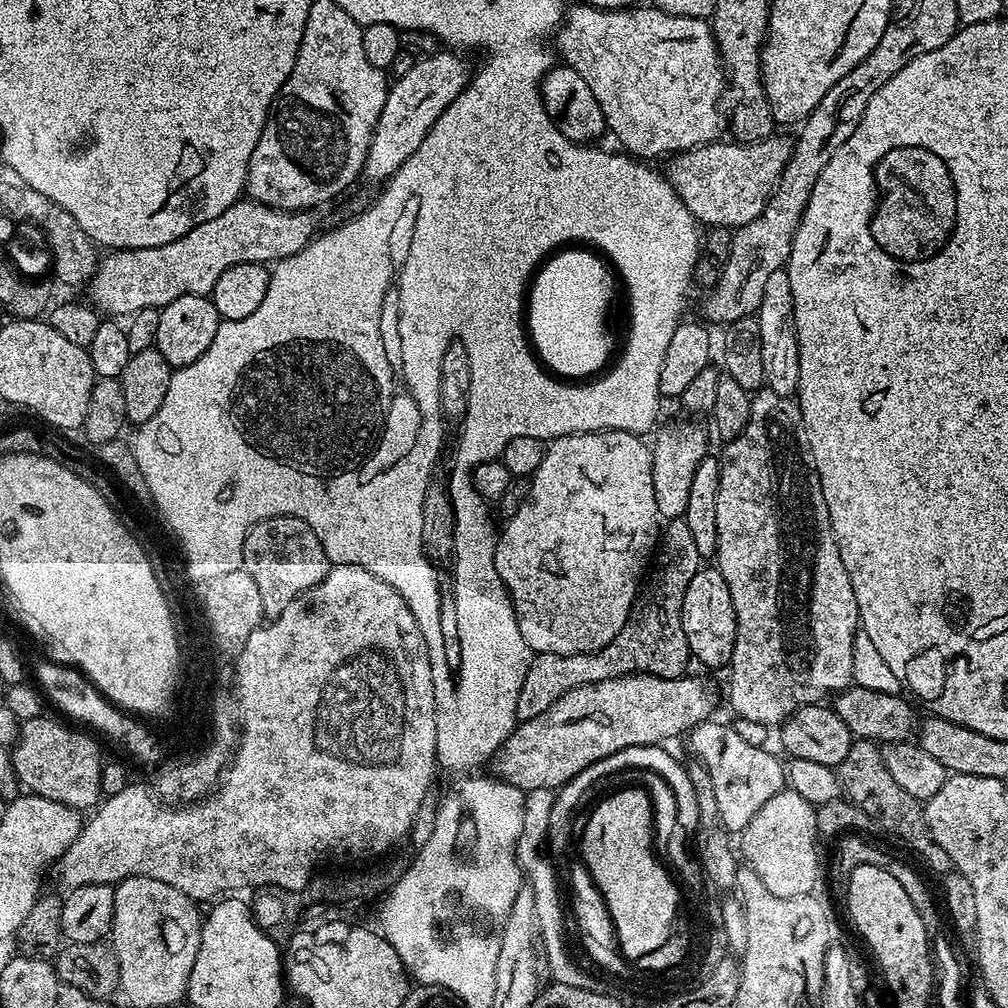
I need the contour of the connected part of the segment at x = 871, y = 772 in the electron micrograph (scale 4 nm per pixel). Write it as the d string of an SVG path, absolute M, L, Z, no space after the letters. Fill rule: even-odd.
M870 740L853 741L846 758L837 767L841 787L852 804L858 806L873 823L884 831L904 840L922 859L930 863L938 876L953 871L952 859L942 846L932 839L925 825L923 805L896 783L883 762L881 747Z

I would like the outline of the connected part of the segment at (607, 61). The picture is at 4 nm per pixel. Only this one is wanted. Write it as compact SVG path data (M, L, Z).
M580 2L580 4L574 5L573 8L571 5L565 11L563 21L555 33L555 40L554 48L559 59L561 56L564 59L561 61L567 67L578 70L578 74L582 74L582 78L586 78L586 86L590 86L590 90L594 90L594 98L598 102L598 106L602 106L607 131L616 135L616 140L624 147L621 149L625 153L652 162L655 156L671 158L678 152L697 148L699 144L713 143L719 137L716 135L720 132L720 95L723 92L725 95L726 92L726 72L720 63L720 51L716 49L716 39L712 37L712 26L707 19L698 16L666 14L662 10L651 6L645 6L645 8L635 8L635 6L627 8L595 8L586 2Z

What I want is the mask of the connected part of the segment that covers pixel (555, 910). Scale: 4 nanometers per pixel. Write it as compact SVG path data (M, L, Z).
M548 788L530 791L525 795L522 830L516 843L516 860L519 863L521 873L525 876L528 887L534 894L536 913L540 923L540 946L543 957L544 954L546 956L548 970L552 976L550 978L557 984L594 990L596 984L591 977L593 975L589 971L577 966L575 959L570 955L569 947L566 948L564 940L564 912L562 910L558 878L555 870L557 867L545 850L550 813L554 800L555 793Z

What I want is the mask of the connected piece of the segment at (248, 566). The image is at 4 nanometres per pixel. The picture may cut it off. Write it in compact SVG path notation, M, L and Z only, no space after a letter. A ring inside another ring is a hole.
M275 516L258 521L246 534L242 558L246 574L254 578L258 594L262 594L262 606L268 618L282 614L290 602L318 586L318 582L326 578L330 567L328 556L314 530L310 530L302 518L293 516Z

